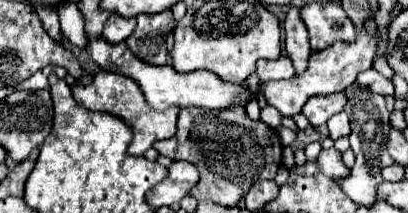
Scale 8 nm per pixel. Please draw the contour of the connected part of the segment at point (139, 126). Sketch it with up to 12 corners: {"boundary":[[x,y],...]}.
{"boundary":[[99,71],[75,85],[81,107],[133,129],[129,155],[175,135],[179,109],[153,111],[139,85]]}

